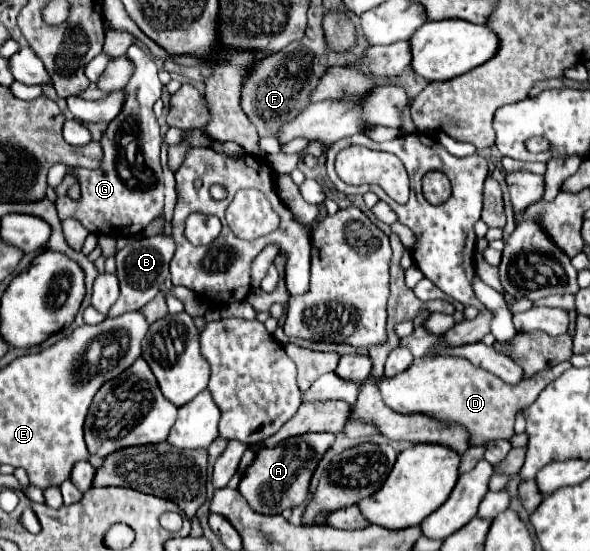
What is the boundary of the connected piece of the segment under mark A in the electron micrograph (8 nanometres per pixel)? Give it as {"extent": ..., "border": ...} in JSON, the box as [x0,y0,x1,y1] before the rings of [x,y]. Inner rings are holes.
{"extent":[239,433,335,515],"border":[[[327,433],[295,435],[291,439],[283,439],[283,443],[277,443],[273,449],[259,451],[255,461],[243,473],[239,493],[247,499],[253,511],[261,511],[263,515],[279,515],[283,509],[293,509],[301,505],[307,499],[313,471],[333,443],[335,435]]]}

